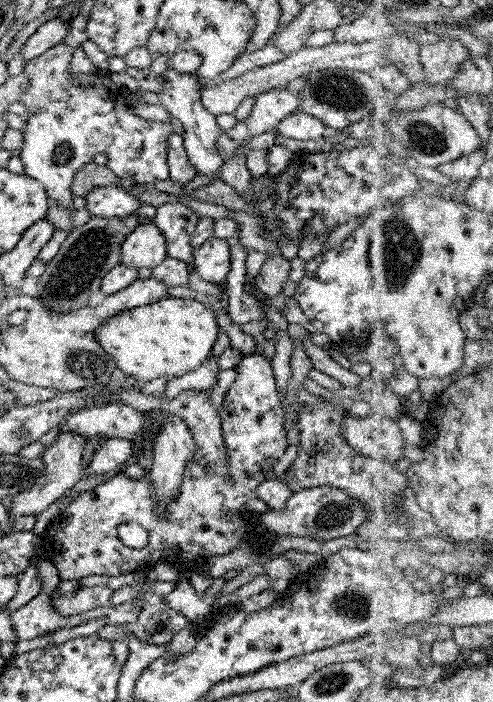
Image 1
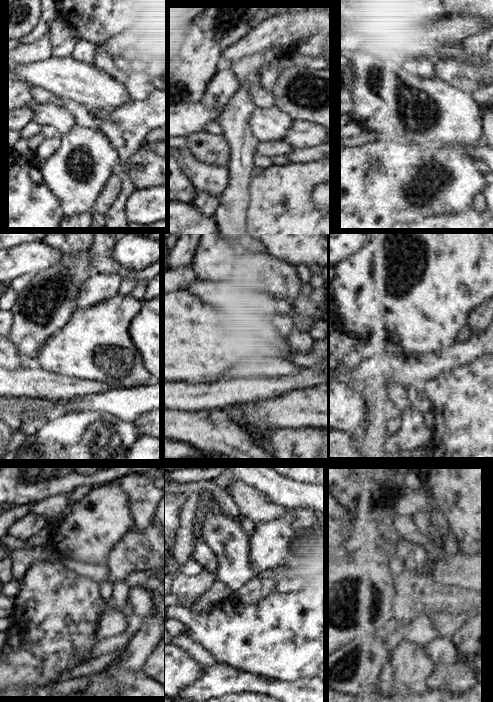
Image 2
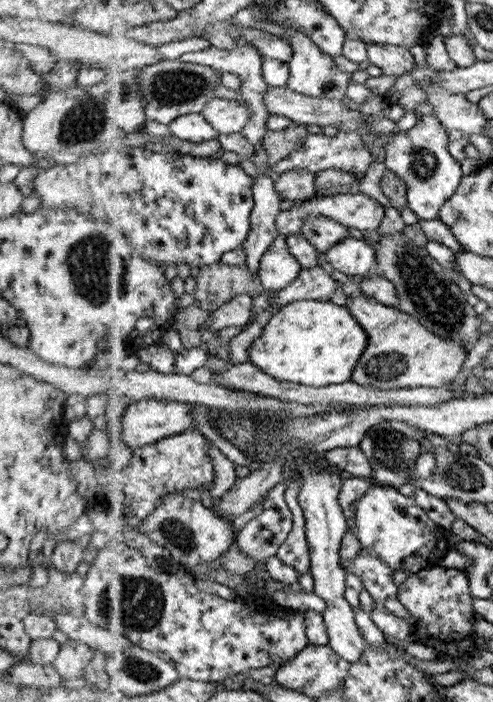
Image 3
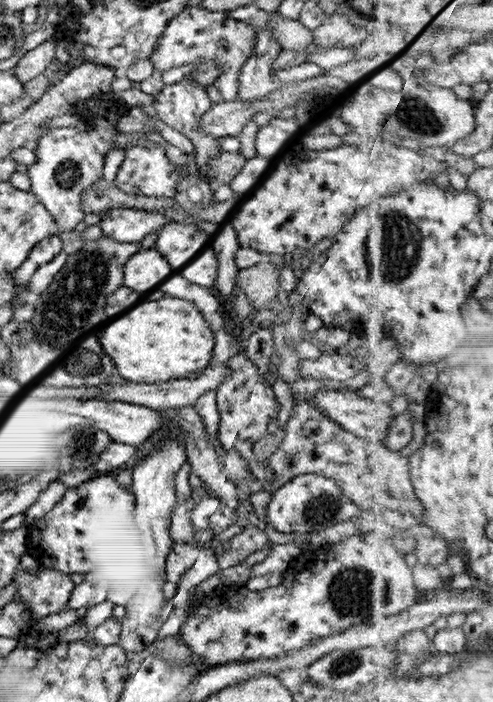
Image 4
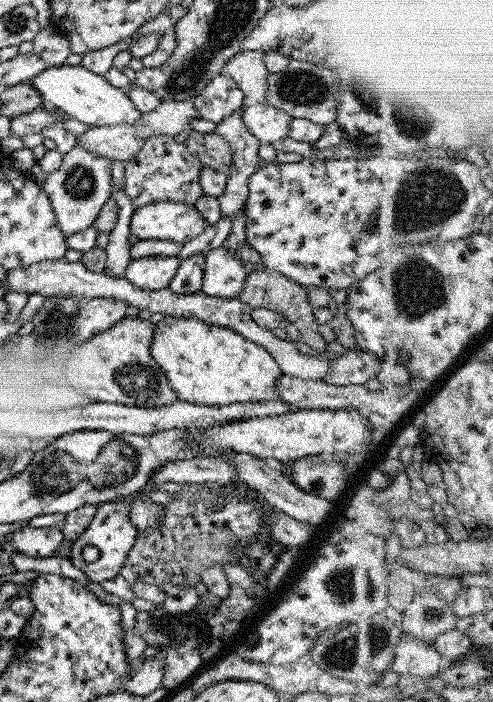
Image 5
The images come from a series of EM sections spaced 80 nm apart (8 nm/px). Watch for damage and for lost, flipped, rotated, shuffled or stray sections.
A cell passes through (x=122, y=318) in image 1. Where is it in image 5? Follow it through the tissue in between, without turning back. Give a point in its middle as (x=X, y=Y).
(x=205, y=365)

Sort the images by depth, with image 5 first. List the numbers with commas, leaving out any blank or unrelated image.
5, 2, 3, 4, 1

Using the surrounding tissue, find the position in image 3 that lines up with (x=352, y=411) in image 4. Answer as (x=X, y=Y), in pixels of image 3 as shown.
(x=137, y=428)

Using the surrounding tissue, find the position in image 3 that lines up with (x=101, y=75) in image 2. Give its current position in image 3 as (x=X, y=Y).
(x=399, y=83)

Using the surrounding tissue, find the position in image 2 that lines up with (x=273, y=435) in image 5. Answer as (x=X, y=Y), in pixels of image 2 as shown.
(x=258, y=412)

